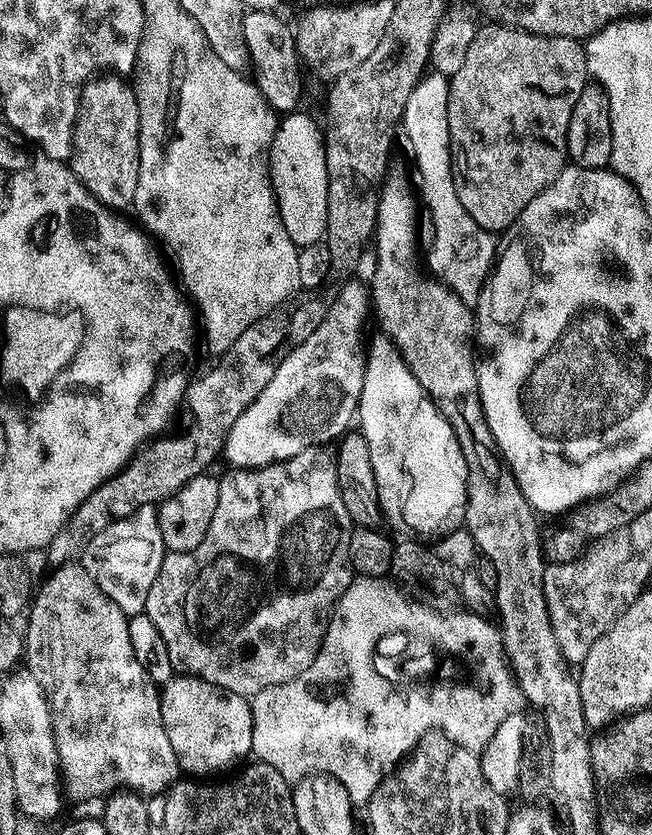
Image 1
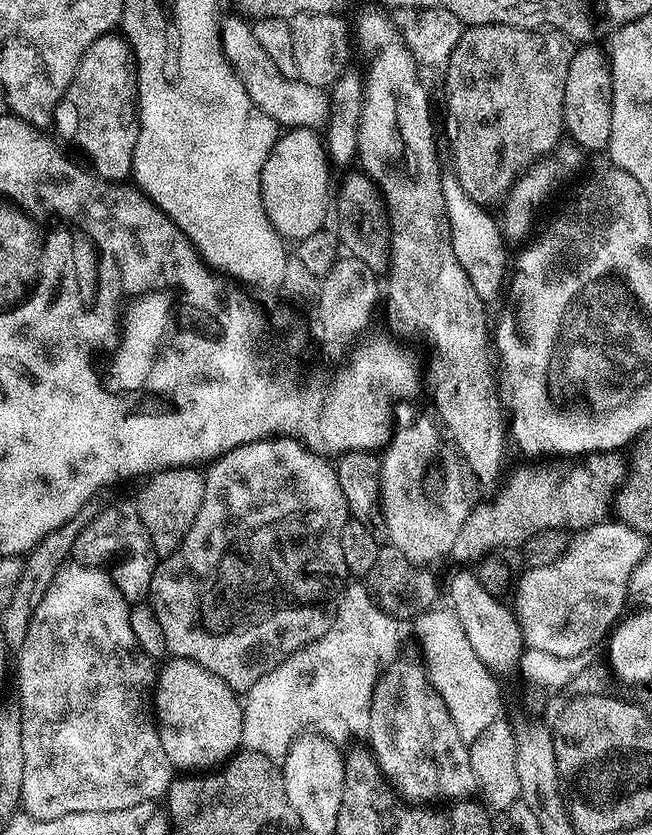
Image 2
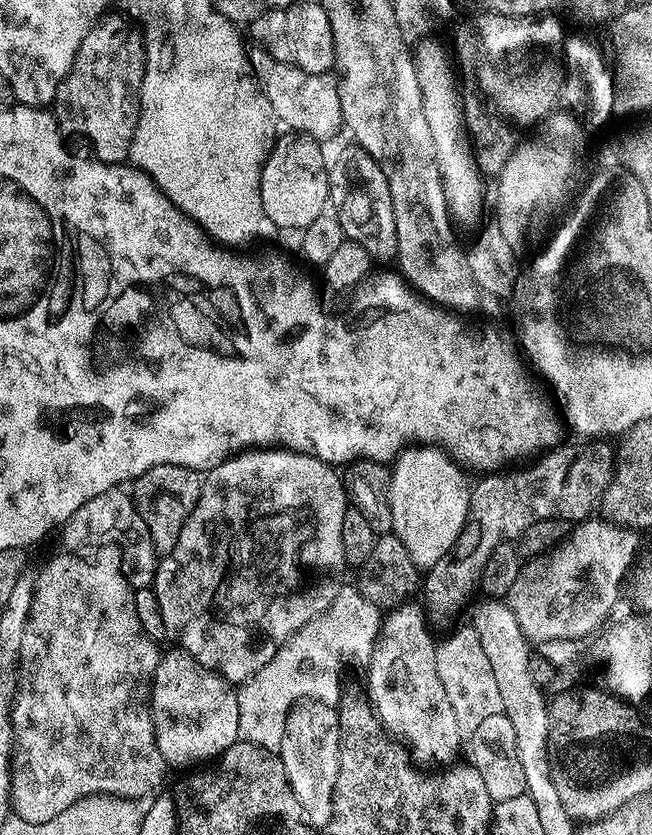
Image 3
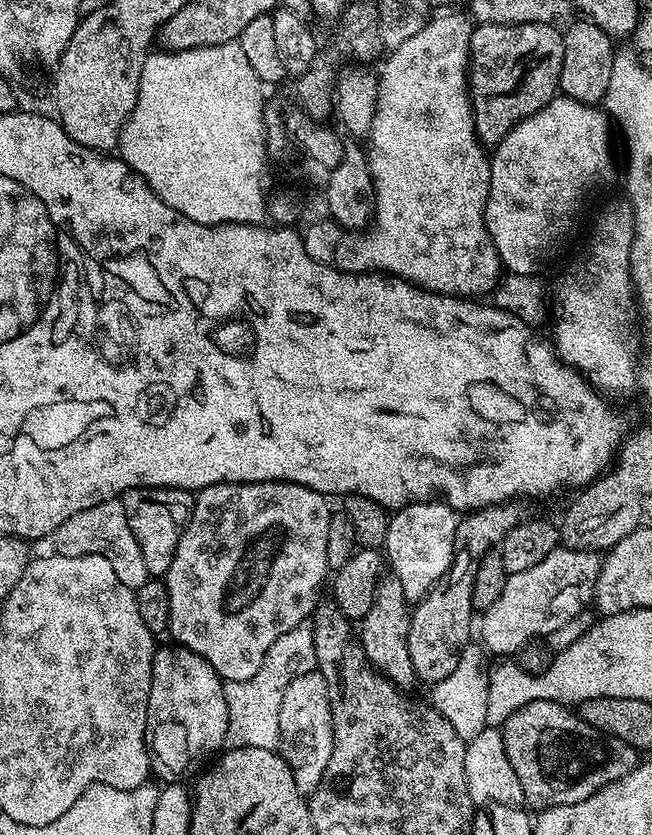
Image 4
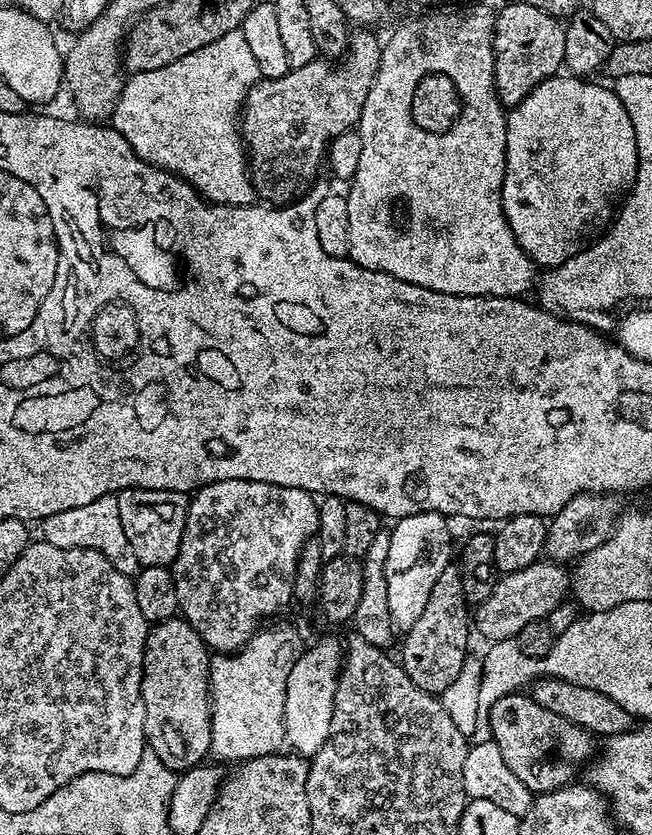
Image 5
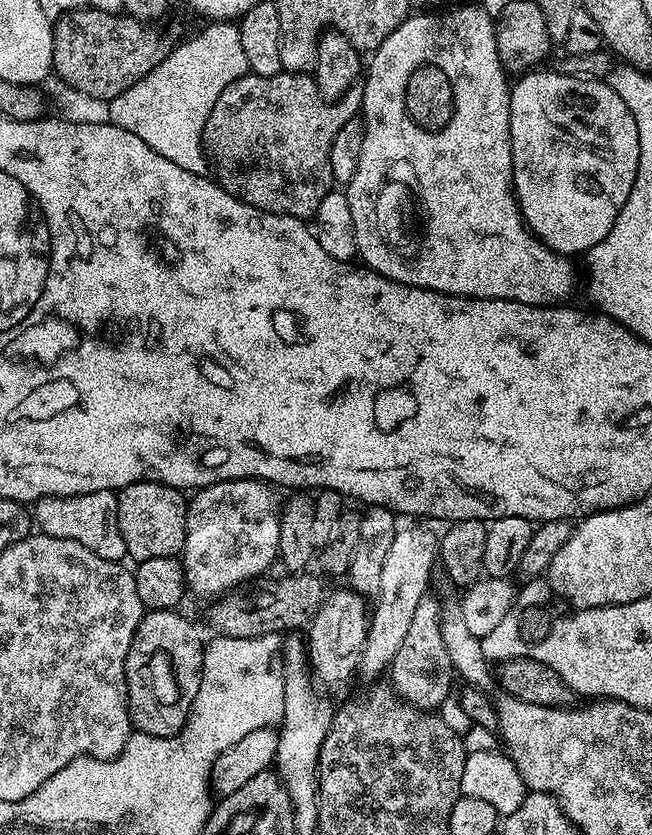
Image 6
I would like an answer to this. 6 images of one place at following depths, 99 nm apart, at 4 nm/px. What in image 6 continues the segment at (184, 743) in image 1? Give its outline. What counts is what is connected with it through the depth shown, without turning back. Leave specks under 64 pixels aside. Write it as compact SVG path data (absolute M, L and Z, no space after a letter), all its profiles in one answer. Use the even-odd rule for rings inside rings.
M154 608L145 611L140 619L130 654L126 654L124 681L128 687L128 713L132 719L133 729L145 732L147 736L175 736L181 732L188 721L188 711L192 708L194 698L200 685L200 671L204 665L205 641L200 640L196 628L184 616L179 616L172 608ZM172 656L184 656L184 692L176 681L176 672L172 669Z

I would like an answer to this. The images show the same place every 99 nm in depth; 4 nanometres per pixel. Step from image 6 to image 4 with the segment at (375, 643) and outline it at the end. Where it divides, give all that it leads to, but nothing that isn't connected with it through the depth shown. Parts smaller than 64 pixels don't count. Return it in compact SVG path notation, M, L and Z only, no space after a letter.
M443 499L420 500L417 504L408 502L391 513L383 547L388 548L386 560L391 571L405 586L427 589L448 569L455 550L457 523L457 509L451 508Z

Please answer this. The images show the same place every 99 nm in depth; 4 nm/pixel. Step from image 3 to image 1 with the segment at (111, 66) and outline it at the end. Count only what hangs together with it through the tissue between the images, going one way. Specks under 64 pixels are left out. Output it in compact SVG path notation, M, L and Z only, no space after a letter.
M96 74L80 89L80 107L76 109L76 124L72 127L70 167L76 176L105 207L113 210L131 209L138 190L140 165L140 115L136 89L120 74Z

